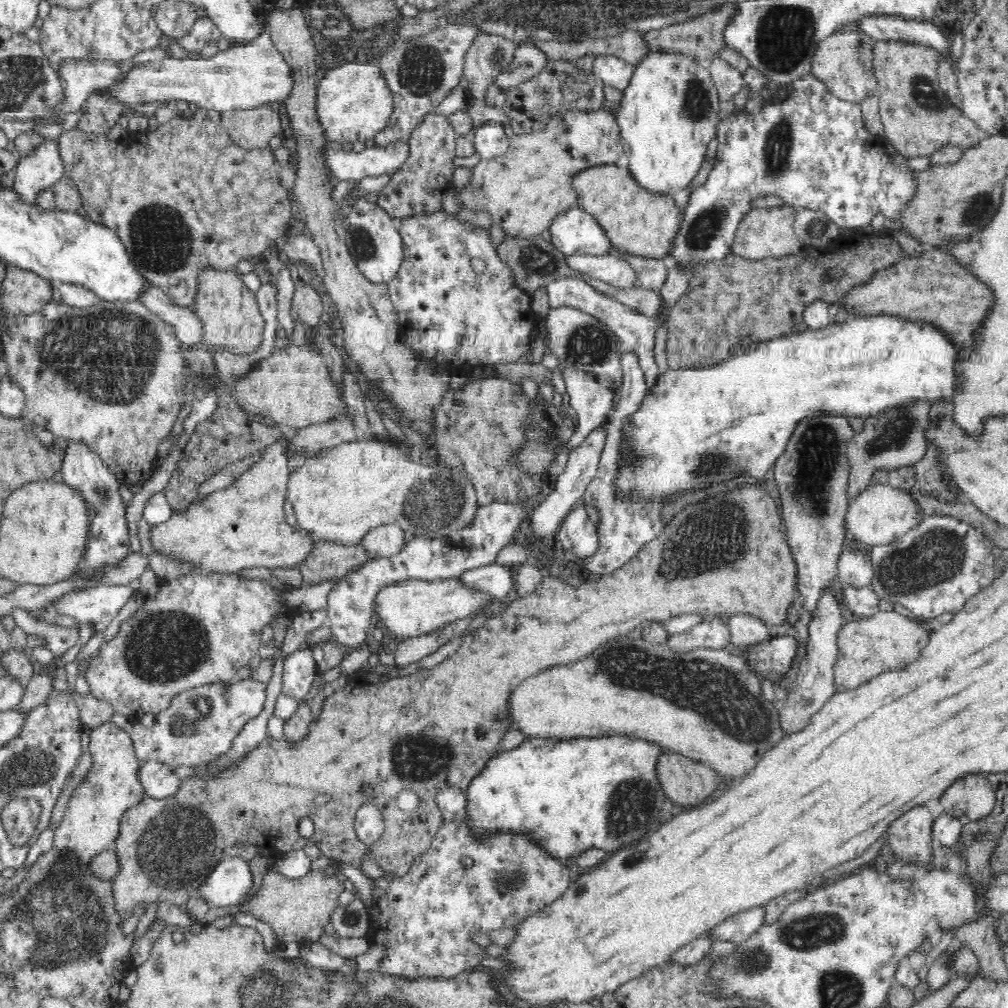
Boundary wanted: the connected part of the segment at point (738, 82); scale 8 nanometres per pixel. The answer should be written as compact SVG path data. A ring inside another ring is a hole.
M720 56L706 63L714 86L717 88L719 99L733 100L734 96L744 87L743 73Z

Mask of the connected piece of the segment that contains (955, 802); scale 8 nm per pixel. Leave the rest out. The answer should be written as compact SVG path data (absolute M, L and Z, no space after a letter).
M966 773L944 789L940 802L944 812L976 821L987 815L994 806L995 794L987 773Z

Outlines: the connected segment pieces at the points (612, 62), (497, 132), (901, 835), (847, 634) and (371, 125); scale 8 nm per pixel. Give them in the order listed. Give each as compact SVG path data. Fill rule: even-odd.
M595 55L591 72L604 84L624 90L633 73L632 64L614 55Z
M484 121L473 130L471 139L480 161L503 156L510 144L510 139L508 134L504 132L501 121Z
M913 806L893 820L886 832L896 859L908 863L931 863L934 855L931 828L934 816L928 806Z
M876 611L864 618L848 618L838 636L838 658L834 664L836 692L854 689L881 672L893 671L912 662L928 644L928 628L918 620L896 611Z
M352 57L351 62L339 64L321 74L317 86L316 111L322 127L326 129L326 137L331 144L349 148L356 141L365 142L384 130L394 110L394 97L382 74L382 69L374 63L362 58Z

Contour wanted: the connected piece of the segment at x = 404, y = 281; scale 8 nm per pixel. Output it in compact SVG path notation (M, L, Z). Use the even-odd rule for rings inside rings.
M441 206L435 211L412 213L409 217L395 219L402 243L402 260L397 268L396 276L393 276L393 279L386 283L389 299L396 309L400 324L414 328L416 330L414 338L418 338L420 342L426 342L426 346L432 346L432 350L436 350L436 363L440 364L441 367L455 366L458 368L474 368L479 364L530 364L530 366L536 366L537 363L540 363L535 361L535 354L532 353L532 342L536 338L534 335L536 326L541 324L543 320L538 315L533 314L532 307L530 307L532 294L516 285L516 279L514 279L516 273L514 273L514 269L508 268L506 263L502 262L502 258L498 254L498 245L492 240L488 228L478 228L472 222L460 220L456 213L450 214Z

